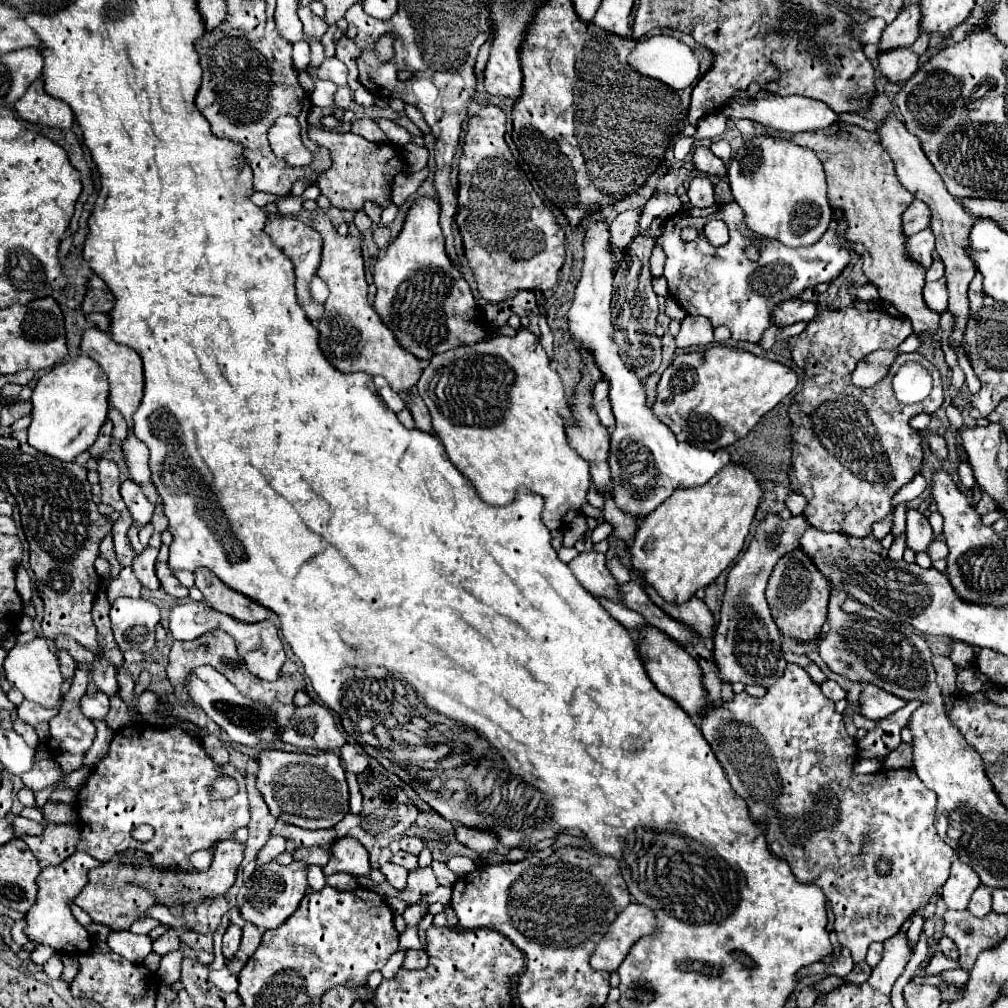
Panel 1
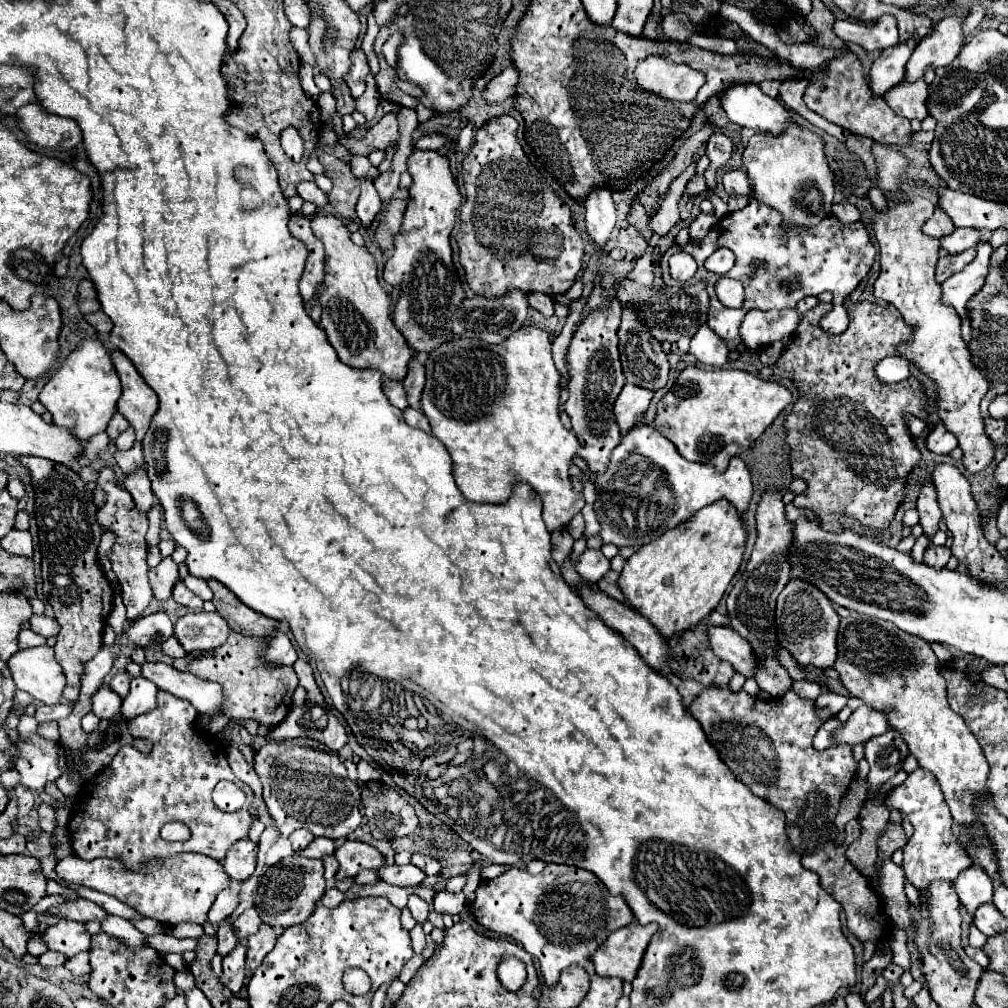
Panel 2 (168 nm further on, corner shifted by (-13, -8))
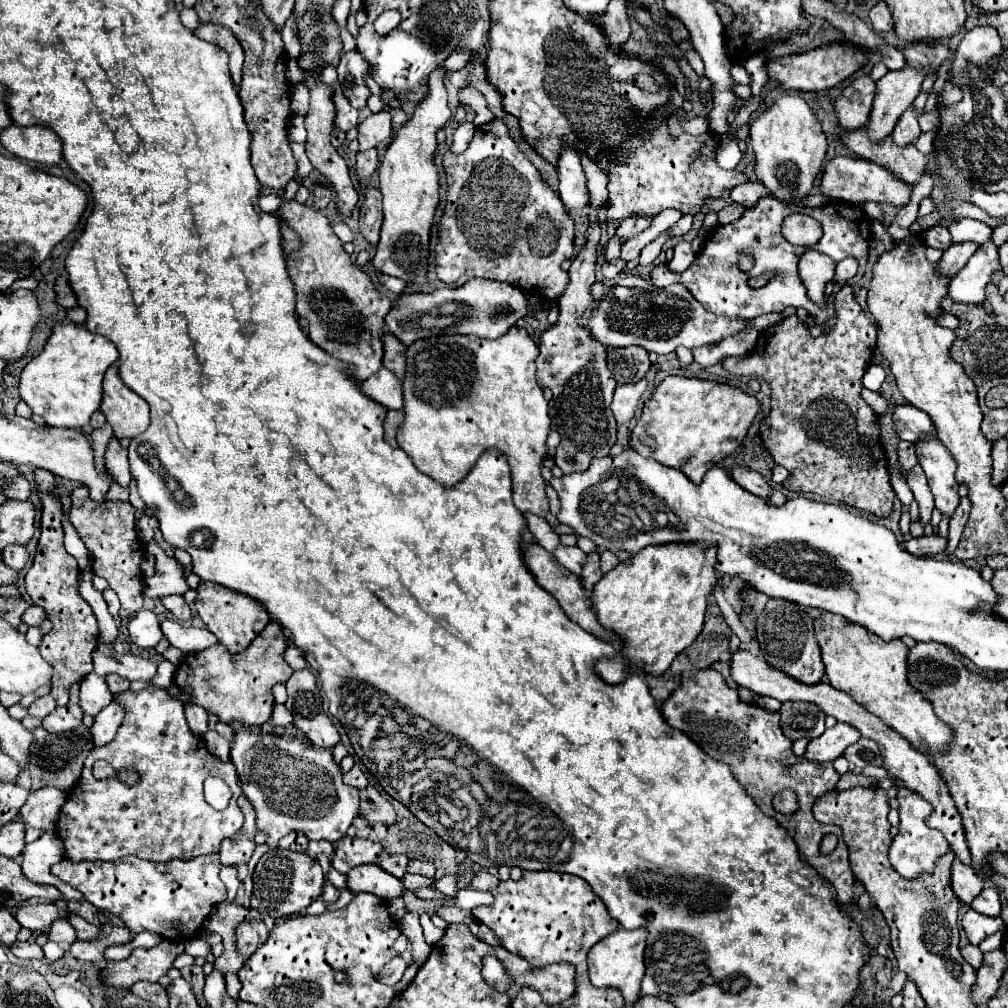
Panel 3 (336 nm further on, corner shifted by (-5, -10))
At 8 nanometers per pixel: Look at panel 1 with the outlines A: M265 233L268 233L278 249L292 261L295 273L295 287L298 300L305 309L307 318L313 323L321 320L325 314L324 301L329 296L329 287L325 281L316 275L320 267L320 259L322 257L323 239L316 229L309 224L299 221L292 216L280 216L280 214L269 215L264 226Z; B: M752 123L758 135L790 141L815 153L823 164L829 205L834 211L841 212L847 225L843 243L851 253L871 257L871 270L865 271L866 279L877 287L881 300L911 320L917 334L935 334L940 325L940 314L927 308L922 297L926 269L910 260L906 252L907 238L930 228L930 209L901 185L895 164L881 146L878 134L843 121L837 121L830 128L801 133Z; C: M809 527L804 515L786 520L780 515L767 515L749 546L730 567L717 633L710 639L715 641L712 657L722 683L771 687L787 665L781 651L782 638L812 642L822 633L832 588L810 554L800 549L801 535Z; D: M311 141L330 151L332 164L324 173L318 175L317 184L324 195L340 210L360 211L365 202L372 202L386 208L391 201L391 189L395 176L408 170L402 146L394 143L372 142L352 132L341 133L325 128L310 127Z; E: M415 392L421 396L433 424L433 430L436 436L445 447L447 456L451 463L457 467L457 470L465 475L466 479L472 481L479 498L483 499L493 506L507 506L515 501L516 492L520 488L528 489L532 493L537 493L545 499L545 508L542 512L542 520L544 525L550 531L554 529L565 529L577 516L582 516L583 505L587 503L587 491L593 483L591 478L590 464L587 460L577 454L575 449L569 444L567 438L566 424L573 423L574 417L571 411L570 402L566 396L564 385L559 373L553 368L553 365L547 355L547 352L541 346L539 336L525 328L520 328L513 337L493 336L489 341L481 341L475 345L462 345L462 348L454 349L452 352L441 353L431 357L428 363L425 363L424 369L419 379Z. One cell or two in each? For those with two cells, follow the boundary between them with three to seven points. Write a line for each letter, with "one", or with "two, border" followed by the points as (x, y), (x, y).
A: two, border (315, 275), (308, 283), (308, 290), (316, 300), (323, 303)
B: two, border (914, 198), (900, 216), (901, 231), (906, 238)
C: two, border (799, 547), (789, 550), (774, 565), (765, 587), (765, 597), (771, 616), (783, 636)
D: one
E: one

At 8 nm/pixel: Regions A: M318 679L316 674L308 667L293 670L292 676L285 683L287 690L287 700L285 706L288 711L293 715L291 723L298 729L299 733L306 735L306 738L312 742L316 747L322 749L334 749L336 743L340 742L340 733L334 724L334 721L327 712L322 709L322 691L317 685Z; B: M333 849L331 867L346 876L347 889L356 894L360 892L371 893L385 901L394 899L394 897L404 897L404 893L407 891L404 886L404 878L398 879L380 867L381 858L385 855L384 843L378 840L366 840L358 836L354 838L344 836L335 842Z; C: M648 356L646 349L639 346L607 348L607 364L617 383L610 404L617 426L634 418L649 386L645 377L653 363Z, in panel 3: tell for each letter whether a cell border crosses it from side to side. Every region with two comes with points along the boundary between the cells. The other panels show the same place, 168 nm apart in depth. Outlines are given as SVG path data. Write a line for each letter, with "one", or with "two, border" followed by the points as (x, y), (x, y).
A: one
B: two, border (379, 864), (363, 863), (355, 866), (346, 876)
C: two, border (644, 379), (641, 378), (635, 382), (617, 385)

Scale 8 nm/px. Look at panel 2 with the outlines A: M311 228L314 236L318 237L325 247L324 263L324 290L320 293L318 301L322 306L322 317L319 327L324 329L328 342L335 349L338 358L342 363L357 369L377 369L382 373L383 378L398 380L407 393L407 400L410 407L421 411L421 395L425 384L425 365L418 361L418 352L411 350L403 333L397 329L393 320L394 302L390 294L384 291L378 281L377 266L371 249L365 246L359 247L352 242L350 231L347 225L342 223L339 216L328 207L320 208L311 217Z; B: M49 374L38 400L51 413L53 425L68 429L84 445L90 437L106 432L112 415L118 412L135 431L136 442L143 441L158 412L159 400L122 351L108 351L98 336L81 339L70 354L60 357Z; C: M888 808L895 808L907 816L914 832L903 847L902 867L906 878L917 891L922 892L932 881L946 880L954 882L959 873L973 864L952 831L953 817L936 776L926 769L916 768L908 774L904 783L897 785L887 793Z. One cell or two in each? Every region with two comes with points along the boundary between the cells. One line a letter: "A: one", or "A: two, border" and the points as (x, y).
A: two, border (412, 350), (407, 366), (402, 381)
B: two, border (111, 351), (111, 360), (120, 384), (120, 395), (117, 398), (116, 404), (117, 411)
C: one

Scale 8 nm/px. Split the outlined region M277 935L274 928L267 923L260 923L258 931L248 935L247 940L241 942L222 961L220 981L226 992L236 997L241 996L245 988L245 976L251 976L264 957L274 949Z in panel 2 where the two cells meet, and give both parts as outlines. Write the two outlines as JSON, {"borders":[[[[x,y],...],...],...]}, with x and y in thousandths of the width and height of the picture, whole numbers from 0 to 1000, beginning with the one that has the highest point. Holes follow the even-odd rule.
{"borders":[[[[258,916],[256,924],[250,928],[246,928],[243,935],[244,939],[244,954],[243,962],[245,968],[249,968],[256,957],[260,956],[262,949],[272,941],[275,935],[275,928],[272,921],[265,916]]],[[[239,935],[221,951],[220,966],[217,971],[224,984],[228,984],[234,989],[239,988],[239,984],[243,980],[243,968],[245,968],[245,964],[243,962],[243,935]]]]}

